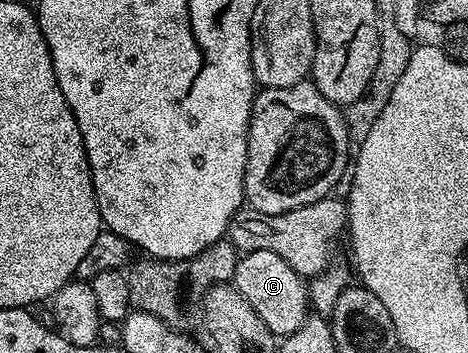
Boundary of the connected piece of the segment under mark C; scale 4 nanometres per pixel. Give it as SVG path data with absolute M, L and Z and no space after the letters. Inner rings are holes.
M249 252L243 254L235 263L233 271L233 285L241 296L253 306L253 311L265 322L276 336L286 336L297 332L301 324L307 319L308 283L277 252Z

